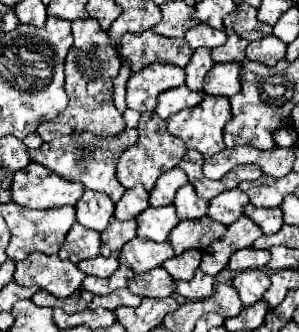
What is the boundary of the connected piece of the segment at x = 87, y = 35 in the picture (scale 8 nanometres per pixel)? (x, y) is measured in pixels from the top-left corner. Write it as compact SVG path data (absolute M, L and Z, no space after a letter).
M97 19L75 21L71 25L71 31L75 43L65 59L65 91L69 95L69 105L55 119L41 123L37 135L43 141L51 141L55 137L81 131L91 131L101 137L117 135L125 129L123 115L113 105L113 79L119 75L121 59L115 47L111 45L107 31L101 31Z

